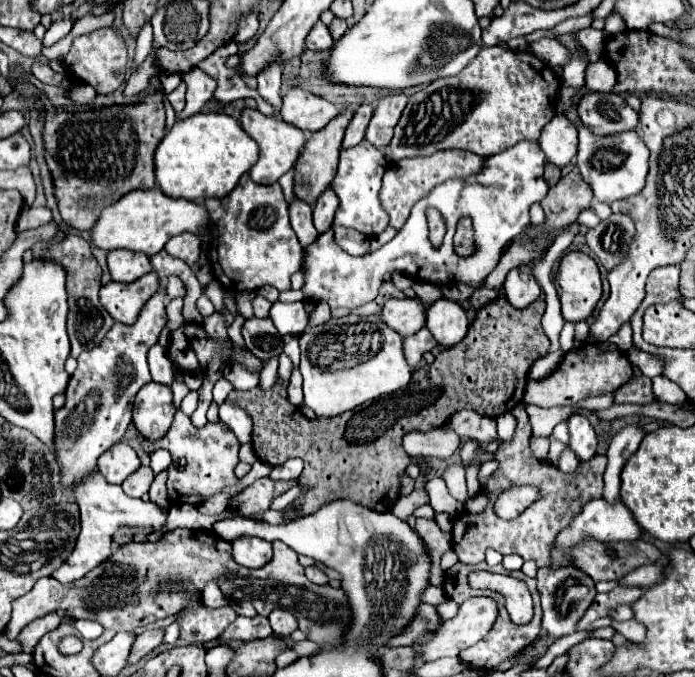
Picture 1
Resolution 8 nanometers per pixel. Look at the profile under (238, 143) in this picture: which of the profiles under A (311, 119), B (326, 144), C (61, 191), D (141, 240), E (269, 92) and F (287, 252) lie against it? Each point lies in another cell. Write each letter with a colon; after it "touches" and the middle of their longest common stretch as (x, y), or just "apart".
A: apart
B: apart
C: touches (153, 158)
D: touches (176, 197)
E: apart
F: touches (229, 193)

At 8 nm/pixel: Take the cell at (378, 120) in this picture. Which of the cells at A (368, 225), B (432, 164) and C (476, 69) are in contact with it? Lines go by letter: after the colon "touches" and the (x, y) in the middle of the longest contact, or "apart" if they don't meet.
A: touches (373, 145)
B: apart
C: touches (398, 122)

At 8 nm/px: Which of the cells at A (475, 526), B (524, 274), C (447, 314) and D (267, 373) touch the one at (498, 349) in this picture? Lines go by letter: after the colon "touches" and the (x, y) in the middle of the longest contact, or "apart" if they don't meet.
A: touches (514, 407)
B: touches (517, 307)
C: touches (464, 336)
D: touches (269, 387)

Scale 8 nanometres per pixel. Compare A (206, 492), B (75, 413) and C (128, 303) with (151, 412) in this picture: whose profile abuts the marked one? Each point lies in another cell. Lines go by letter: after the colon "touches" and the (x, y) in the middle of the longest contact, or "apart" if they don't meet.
A: touches (166, 430)
B: touches (134, 399)
C: apart

